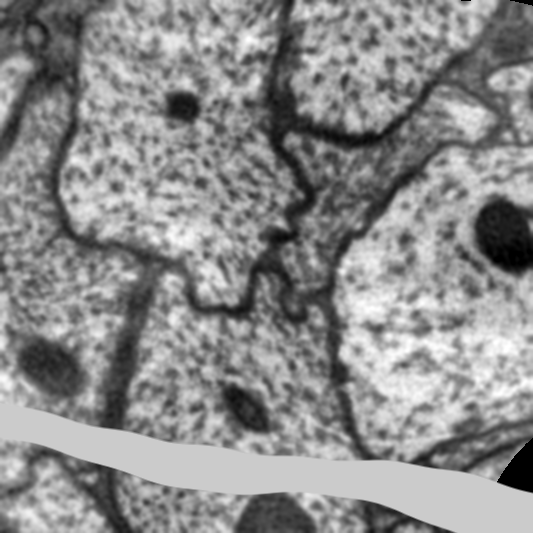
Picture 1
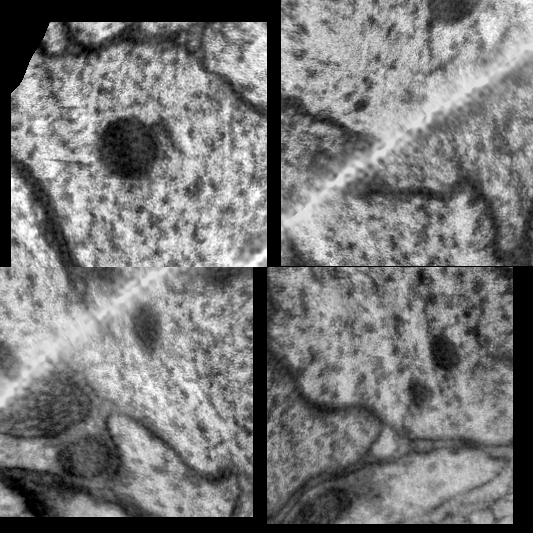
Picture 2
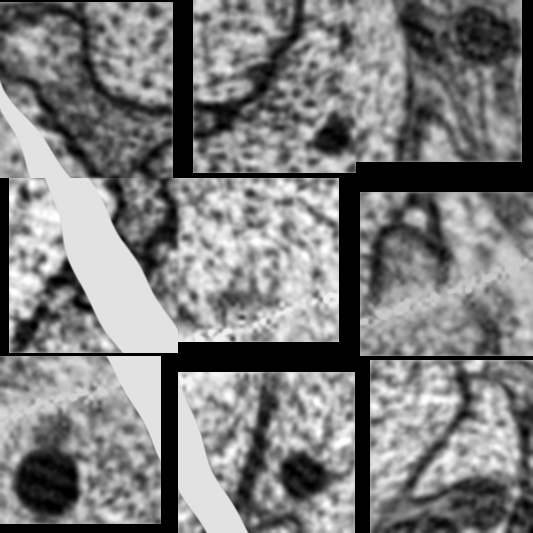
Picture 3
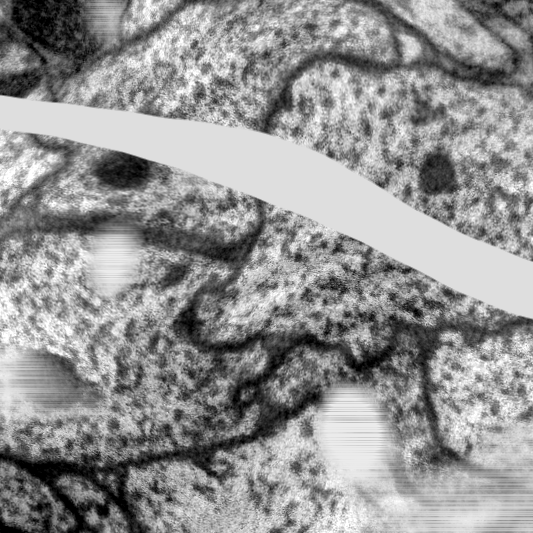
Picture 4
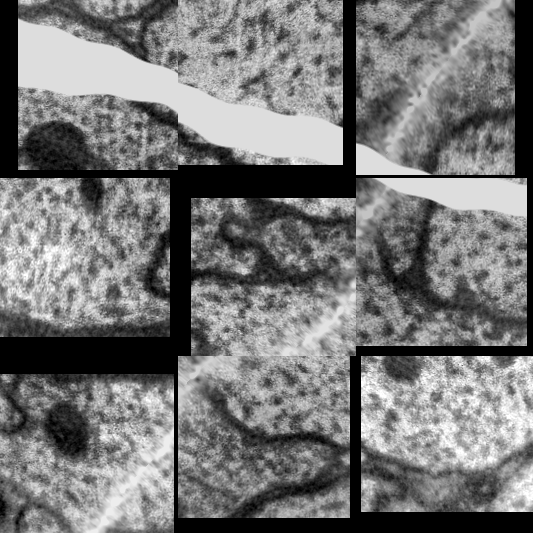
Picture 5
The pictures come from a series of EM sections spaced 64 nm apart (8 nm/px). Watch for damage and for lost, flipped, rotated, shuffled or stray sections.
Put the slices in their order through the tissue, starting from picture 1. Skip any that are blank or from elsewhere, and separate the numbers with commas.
1, 5, 3, 4, 2

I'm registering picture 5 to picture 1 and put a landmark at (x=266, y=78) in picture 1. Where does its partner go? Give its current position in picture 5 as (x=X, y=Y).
(x=450, y=317)

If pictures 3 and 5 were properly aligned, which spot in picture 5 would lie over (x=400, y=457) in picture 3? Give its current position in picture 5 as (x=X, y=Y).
(x=68, y=495)

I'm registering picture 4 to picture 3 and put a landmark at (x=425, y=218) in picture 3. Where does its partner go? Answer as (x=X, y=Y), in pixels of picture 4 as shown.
(x=419, y=39)

